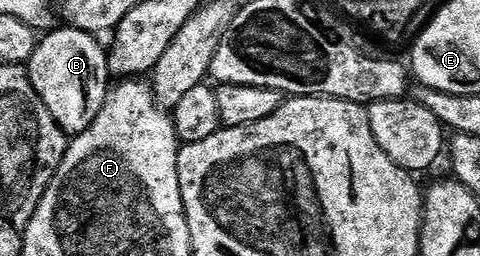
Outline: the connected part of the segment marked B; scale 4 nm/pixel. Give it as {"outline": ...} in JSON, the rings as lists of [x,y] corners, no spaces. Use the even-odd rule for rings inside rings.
{"outline":[[[62,28],[53,30],[44,41],[42,38],[36,44],[25,68],[31,86],[56,125],[68,135],[78,135],[88,129],[93,119],[97,119],[101,107],[107,102],[109,57],[92,34],[80,29]]]}

